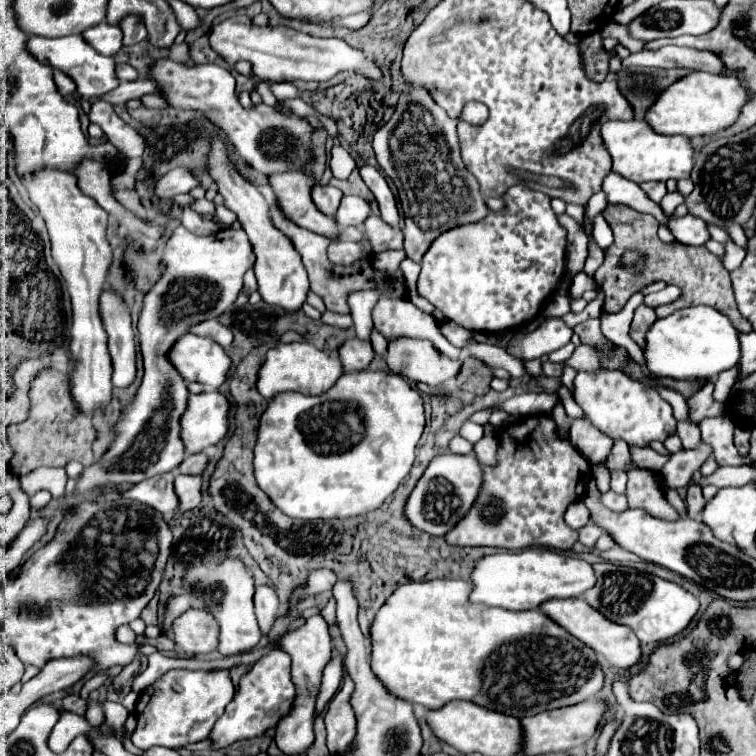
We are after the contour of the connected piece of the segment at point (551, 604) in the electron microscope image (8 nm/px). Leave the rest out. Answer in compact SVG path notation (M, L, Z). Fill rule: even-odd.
M567 598L567 600L549 600L541 606L541 612L545 612L551 620L555 620L557 624L561 624L565 630L569 630L575 638L579 638L581 642L585 642L589 648L593 648L597 654L603 654L603 658L607 658L607 662L613 668L631 668L631 666L639 666L645 662L643 652L641 652L641 644L635 636L635 632L629 626L617 624L613 620L605 620L605 616L601 616L601 612L597 612L595 608L591 608L583 598Z

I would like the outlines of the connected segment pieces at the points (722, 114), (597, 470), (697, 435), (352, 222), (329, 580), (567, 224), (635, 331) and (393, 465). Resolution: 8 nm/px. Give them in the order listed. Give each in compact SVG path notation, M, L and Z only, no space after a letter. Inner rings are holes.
M691 72L689 76L671 84L649 108L645 118L651 124L651 128L659 134L683 134L689 138L715 136L735 124L747 100L747 90L739 84L735 76Z
M595 464L593 466L593 476L595 476L595 482L597 482L597 488L601 488L601 492L605 494L609 490L609 472L603 464Z
M691 420L677 422L677 434L679 434L679 438L681 438L681 442L683 442L685 448L695 448L701 442L701 430Z
M343 196L341 206L335 214L335 220L341 228L361 226L365 222L365 218L369 216L369 212L371 212L371 206L361 196Z
M315 570L309 574L309 582L307 582L307 588L299 590L301 598L307 598L307 596L315 596L319 592L325 592L325 590L331 590L335 584L335 574L331 570Z
M561 214L557 220L561 220L561 226L567 230L567 260L565 268L569 278L573 278L577 272L583 270L583 264L587 260L587 234L583 230L583 224L571 218L569 214Z
M641 304L641 306L635 310L635 318L633 318L633 322L631 322L631 332L629 332L629 336L639 344L641 350L645 350L645 332L653 326L653 320L657 320L655 308Z
M373 370L343 374L337 384L321 396L283 392L269 400L261 416L255 446L255 478L273 504L291 518L317 520L367 514L379 508L411 472L423 428L421 394L403 376Z

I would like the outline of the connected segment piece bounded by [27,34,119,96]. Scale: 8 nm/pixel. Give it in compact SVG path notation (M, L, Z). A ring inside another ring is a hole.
M81 34L75 36L61 36L61 38L45 38L45 36L29 36L27 38L27 52L35 56L41 64L51 64L51 68L57 68L73 78L77 84L77 92L81 96L101 96L113 88L119 86L119 80L115 76L115 60L109 56L97 54Z

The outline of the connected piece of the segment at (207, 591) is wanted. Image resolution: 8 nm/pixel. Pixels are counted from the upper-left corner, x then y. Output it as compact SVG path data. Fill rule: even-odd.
M223 560L217 566L191 566L187 570L187 576L183 580L185 594L173 596L167 602L167 614L165 614L165 632L171 630L171 622L181 616L189 608L205 608L209 610L219 626L221 626L221 642L219 642L219 652L223 656L233 656L251 650L253 646L259 644L261 640L261 630L257 626L255 614L253 614L253 594L255 594L255 584L251 574L245 570L241 560Z

